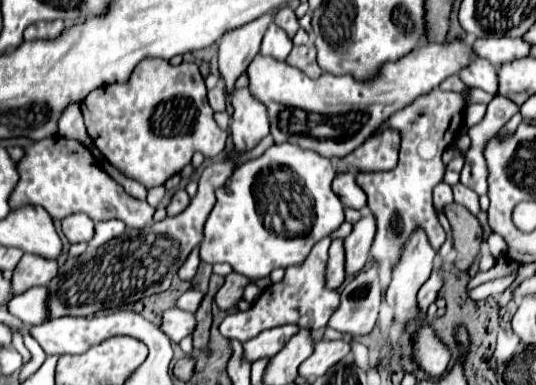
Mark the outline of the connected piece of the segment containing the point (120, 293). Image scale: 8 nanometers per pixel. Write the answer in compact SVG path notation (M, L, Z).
M231 158L209 164L199 178L199 190L195 198L191 198L191 204L179 216L153 222L141 230L129 228L125 230L125 234L97 248L95 256L83 254L79 258L67 258L67 262L63 264L63 268L59 268L59 274L51 282L51 318L91 316L105 308L121 308L145 296L165 292L171 284L171 278L187 260L189 252L203 240L203 224L215 204L215 190L229 180L235 168L237 162Z

